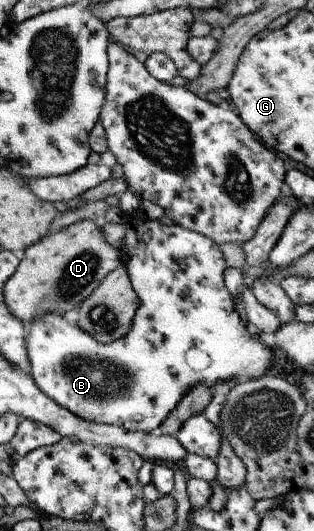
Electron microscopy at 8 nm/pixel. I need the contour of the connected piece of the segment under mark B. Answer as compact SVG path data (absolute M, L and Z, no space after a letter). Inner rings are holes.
M135 209L133 212L122 211L123 224L127 226L127 232L124 234L124 241L122 242L121 250L123 257L123 264L127 268L129 279L133 290L139 297L139 308L133 318L133 324L131 324L131 330L119 340L115 340L111 343L103 344L103 342L97 342L91 334L87 334L85 330L79 328L79 326L71 326L65 318L65 314L59 314L57 312L49 312L44 314L41 318L33 320L31 324L25 327L25 342L27 344L27 356L31 364L31 376L35 381L37 388L41 392L45 393L51 400L54 400L59 406L63 406L75 414L79 418L83 418L89 422L105 423L109 425L117 425L125 430L141 432L156 432L158 431L161 423L169 416L169 413L179 404L179 401L193 386L197 384L205 384L207 388L213 388L217 382L229 382L229 380L238 380L247 376L250 380L257 380L257 378L263 378L266 375L267 370L271 366L271 360L274 358L273 350L269 347L263 346L260 342L260 333L254 327L245 325L235 308L235 300L231 298L231 292L227 290L225 286L224 276L227 264L219 245L215 244L213 240L187 230L178 224L161 224L158 220L151 220L148 216L145 216L141 209Z

